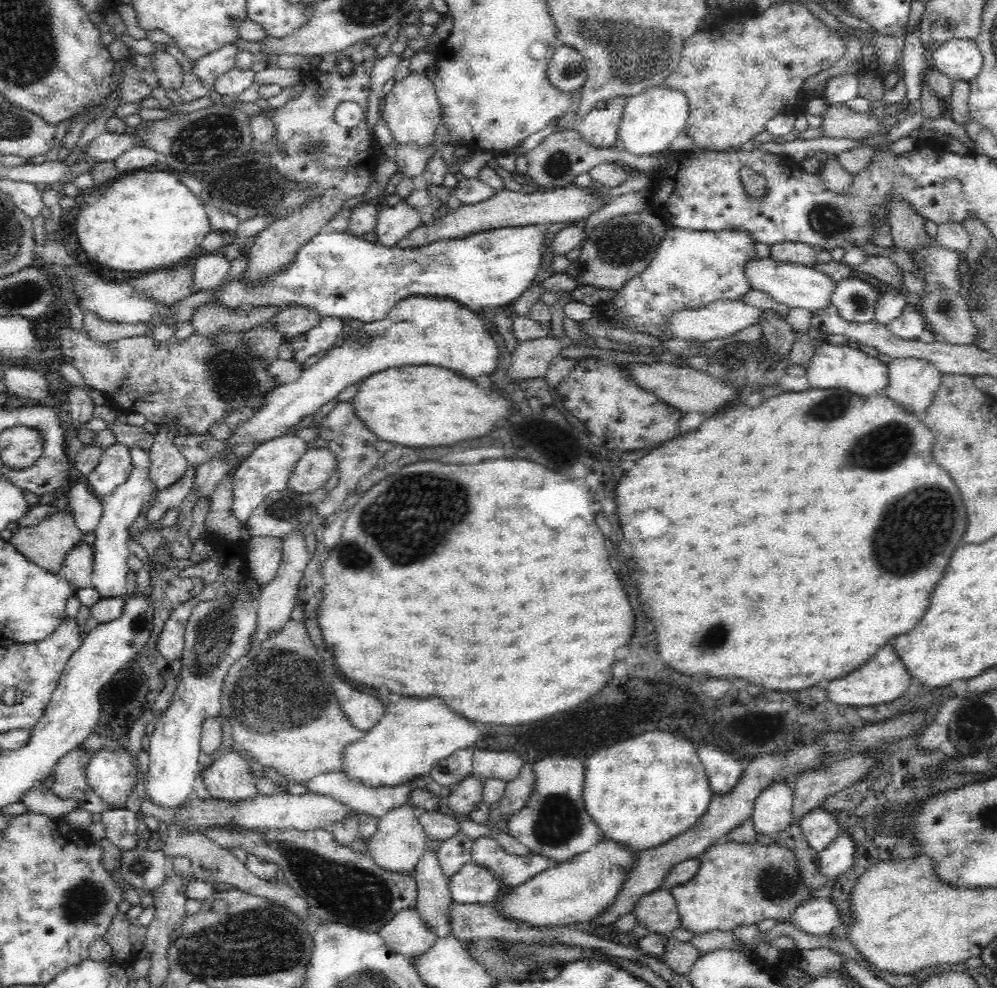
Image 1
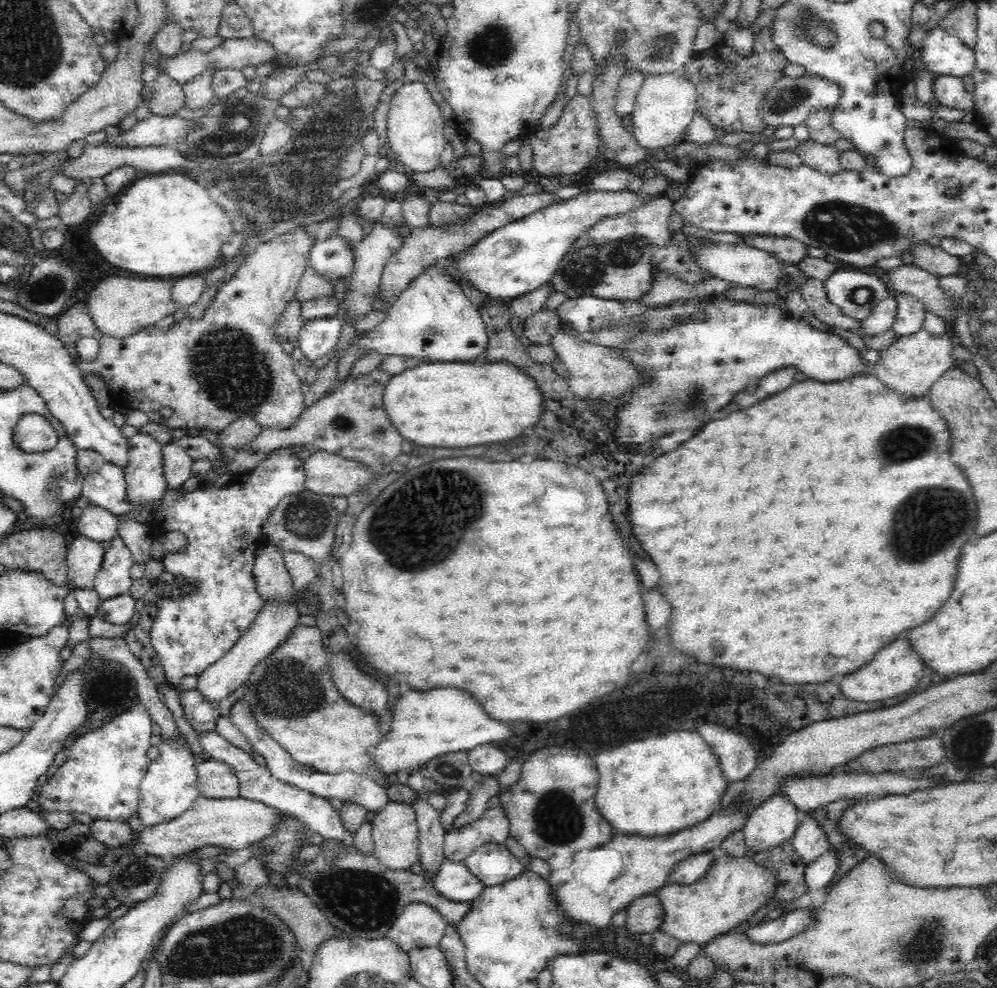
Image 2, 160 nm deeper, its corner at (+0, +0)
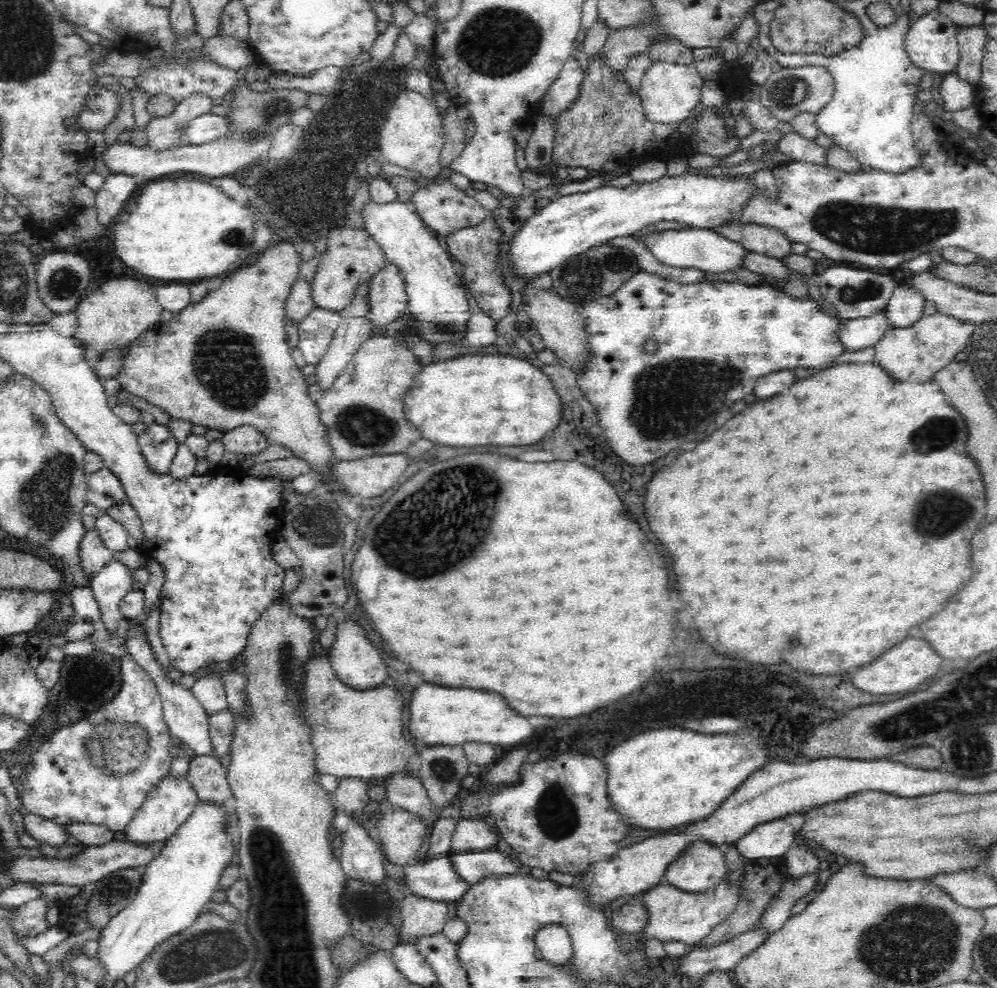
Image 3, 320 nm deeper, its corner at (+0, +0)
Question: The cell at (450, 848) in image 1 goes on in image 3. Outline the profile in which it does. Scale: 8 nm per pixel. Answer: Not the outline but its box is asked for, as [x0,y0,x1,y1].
[451,819,502,855]

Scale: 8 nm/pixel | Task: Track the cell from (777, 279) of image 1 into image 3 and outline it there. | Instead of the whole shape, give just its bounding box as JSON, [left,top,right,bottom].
[644,227,746,272]

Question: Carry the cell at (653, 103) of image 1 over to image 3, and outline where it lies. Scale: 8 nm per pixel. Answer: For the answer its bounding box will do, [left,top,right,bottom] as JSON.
[639,62,704,125]

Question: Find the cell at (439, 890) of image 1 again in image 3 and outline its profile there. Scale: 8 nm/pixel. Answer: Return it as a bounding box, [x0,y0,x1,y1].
[382,772,435,826]

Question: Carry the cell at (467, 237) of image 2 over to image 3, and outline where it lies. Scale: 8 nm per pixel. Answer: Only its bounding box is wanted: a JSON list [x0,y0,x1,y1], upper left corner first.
[365,262,408,329]

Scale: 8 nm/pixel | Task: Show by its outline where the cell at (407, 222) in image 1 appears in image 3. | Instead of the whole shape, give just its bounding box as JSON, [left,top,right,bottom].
[315,283,374,392]

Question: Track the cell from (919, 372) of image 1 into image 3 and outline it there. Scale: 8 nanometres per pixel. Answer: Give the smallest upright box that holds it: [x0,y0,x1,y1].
[873,311,975,384]

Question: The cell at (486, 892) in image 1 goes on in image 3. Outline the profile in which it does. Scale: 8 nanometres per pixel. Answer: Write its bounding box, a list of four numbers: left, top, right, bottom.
[403,855,470,903]

